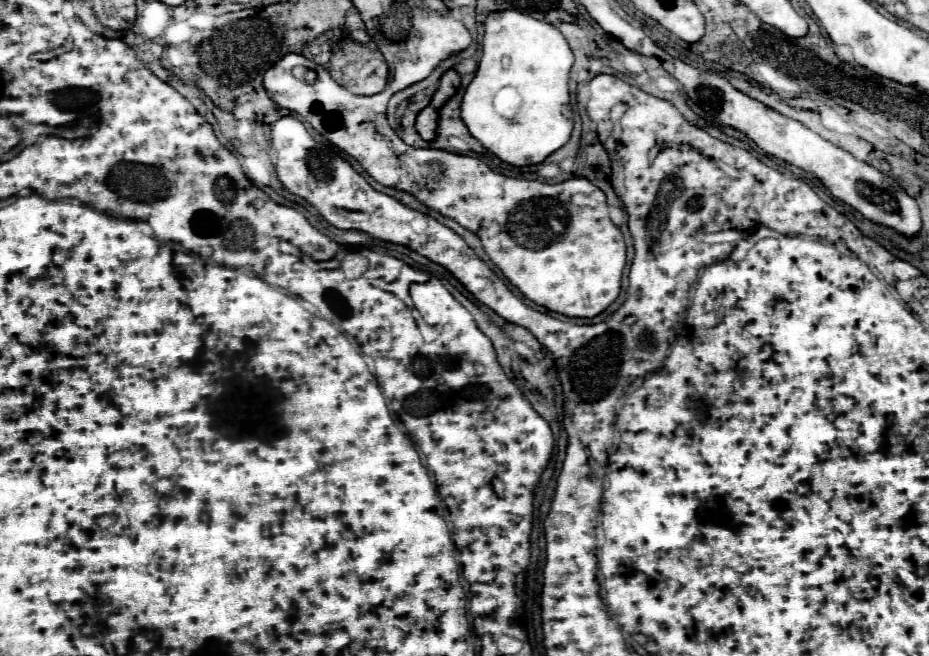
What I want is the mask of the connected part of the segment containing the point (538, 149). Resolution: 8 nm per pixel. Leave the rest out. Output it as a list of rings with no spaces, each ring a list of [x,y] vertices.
[[[516,10],[490,12],[484,22],[482,60],[460,110],[468,132],[502,162],[530,166],[562,148],[572,132],[568,74],[574,54],[558,28]]]

